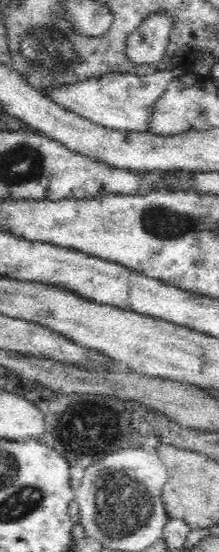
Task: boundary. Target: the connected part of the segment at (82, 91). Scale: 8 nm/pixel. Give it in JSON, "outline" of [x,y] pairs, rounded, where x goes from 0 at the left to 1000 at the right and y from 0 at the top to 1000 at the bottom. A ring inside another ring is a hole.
{"outline":[[[826,125],[717,129],[671,138],[598,132],[489,132],[320,154],[242,158],[219,174],[311,201],[342,203],[434,225],[530,237],[685,239],[703,188],[735,178],[790,141],[849,134]]]}

